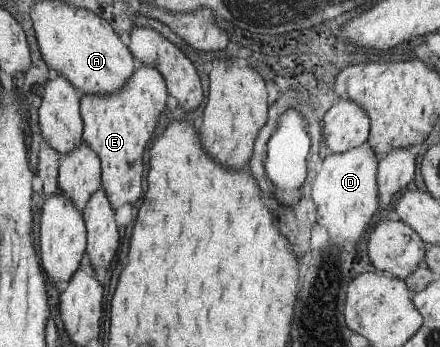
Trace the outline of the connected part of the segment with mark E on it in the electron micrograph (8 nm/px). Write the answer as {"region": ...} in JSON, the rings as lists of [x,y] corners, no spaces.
{"region":[[[137,64],[132,76],[113,95],[86,95],[79,99],[81,142],[98,157],[100,189],[113,212],[124,204],[136,204],[142,196],[142,152],[152,138],[152,130],[160,112],[166,110],[166,98],[167,88],[162,75],[154,67]]]}

